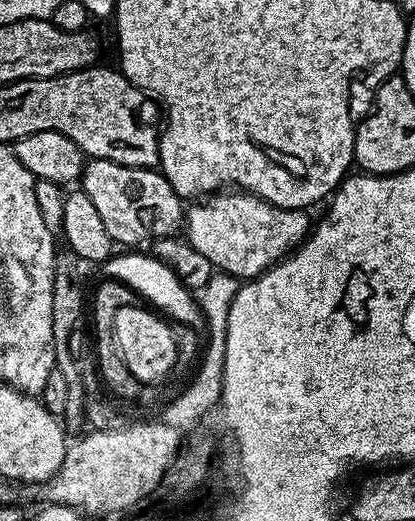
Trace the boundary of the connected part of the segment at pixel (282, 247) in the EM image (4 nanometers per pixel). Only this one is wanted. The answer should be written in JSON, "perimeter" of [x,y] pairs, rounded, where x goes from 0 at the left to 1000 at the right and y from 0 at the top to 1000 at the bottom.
{"perimeter":[[[545,365],[460,392],[467,393],[460,399],[455,393],[443,415],[446,459],[472,472],[472,480],[482,480],[482,488],[492,488],[492,495],[501,495],[501,503],[511,503],[528,524],[559,530],[576,541],[614,537],[629,522],[723,474],[752,443],[752,422],[737,417],[745,413],[730,401],[706,395],[667,399],[660,392],[643,392],[624,376],[607,376],[581,365]]]}

